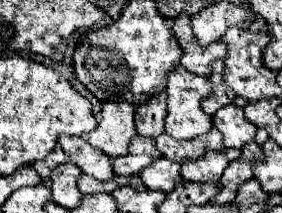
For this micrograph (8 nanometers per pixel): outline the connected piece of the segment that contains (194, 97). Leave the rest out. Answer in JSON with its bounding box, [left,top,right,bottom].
[164,65,212,139]

